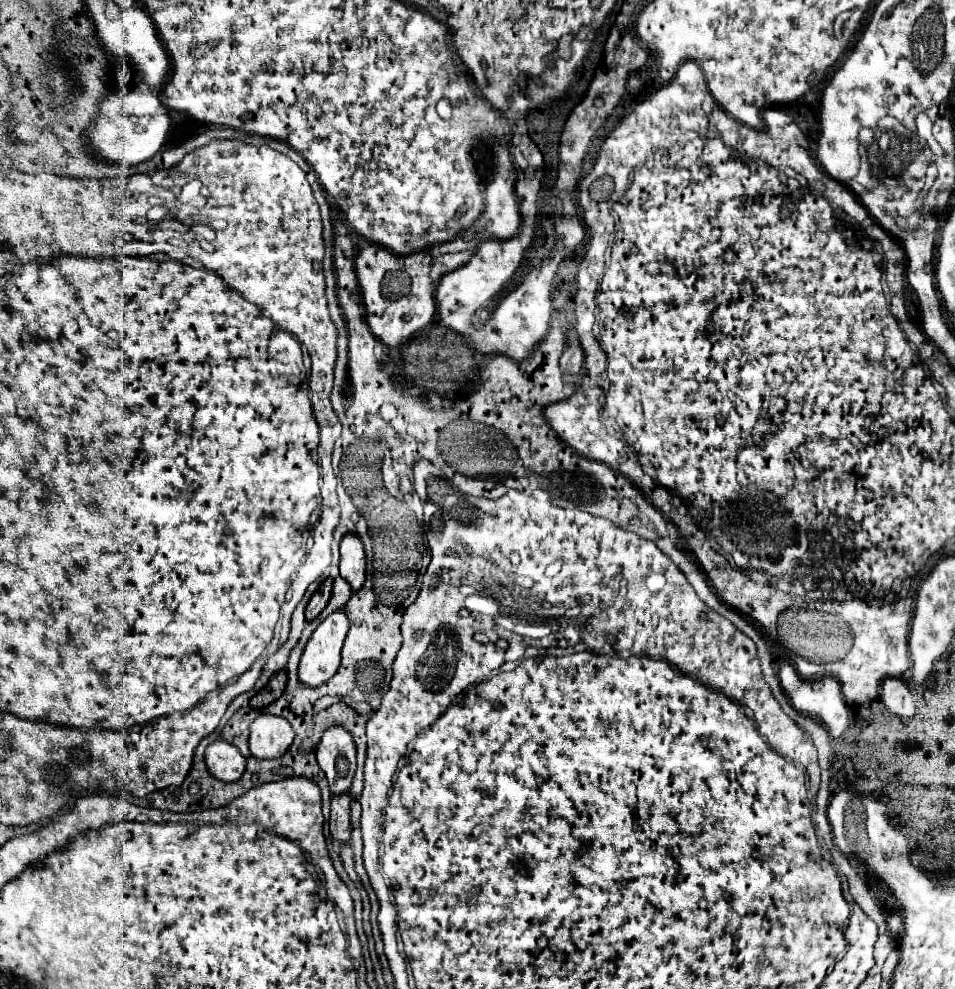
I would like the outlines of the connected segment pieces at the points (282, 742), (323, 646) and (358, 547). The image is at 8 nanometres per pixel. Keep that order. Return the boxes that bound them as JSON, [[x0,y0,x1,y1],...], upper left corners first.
[[250,715,294,759],[298,611,348,687],[340,535,366,591]]

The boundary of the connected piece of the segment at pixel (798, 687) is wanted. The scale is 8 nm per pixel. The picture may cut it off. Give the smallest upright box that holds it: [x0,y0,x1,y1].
[778,665,850,737]

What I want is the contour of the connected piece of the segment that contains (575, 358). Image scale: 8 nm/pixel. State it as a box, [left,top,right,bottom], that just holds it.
[560,345,584,373]

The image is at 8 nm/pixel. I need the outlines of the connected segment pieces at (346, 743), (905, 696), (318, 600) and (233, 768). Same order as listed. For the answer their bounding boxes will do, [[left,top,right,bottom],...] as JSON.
[[316,727,356,795],[880,679,914,719],[306,577,332,621],[204,737,246,783]]

